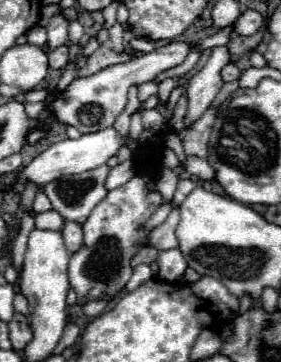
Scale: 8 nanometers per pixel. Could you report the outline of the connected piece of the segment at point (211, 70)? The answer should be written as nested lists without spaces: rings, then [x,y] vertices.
[[[218,46],[218,48],[212,50],[206,66],[188,80],[188,90],[186,90],[188,112],[186,112],[186,118],[184,118],[186,126],[194,124],[208,110],[208,106],[214,100],[214,96],[224,86],[220,70],[228,62],[230,62],[228,48],[226,46]]]

